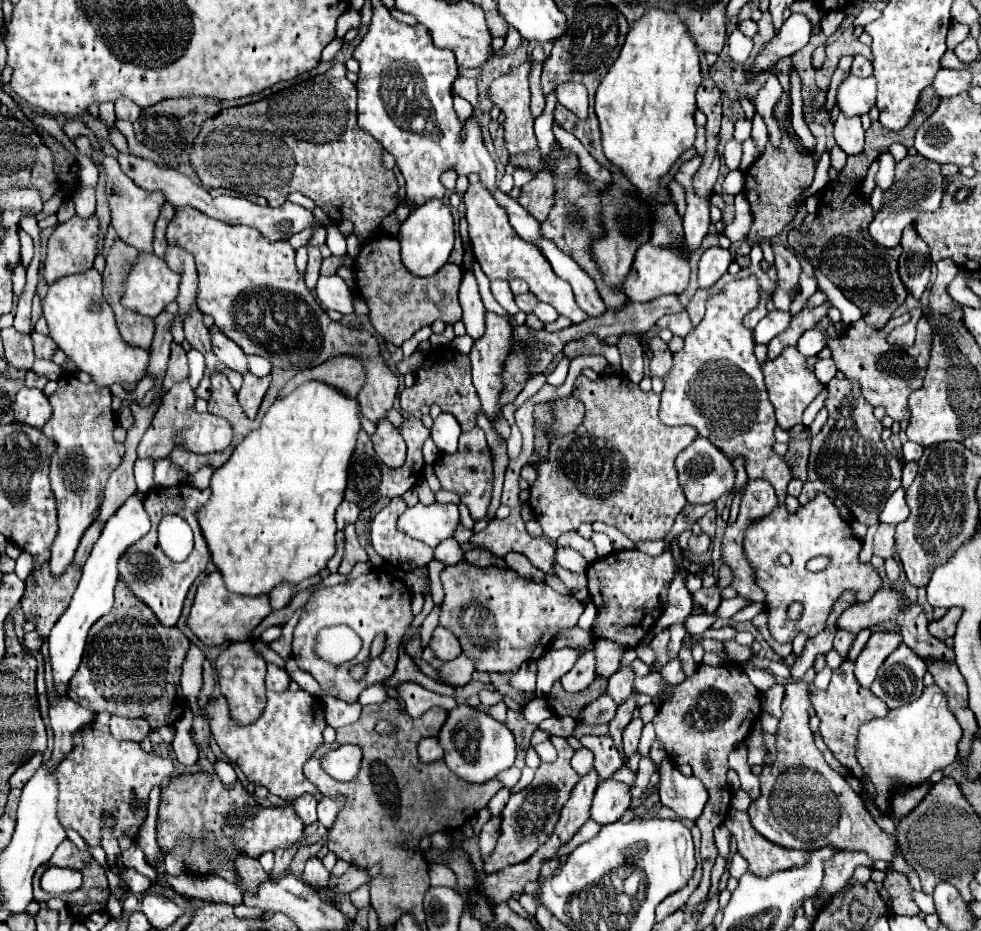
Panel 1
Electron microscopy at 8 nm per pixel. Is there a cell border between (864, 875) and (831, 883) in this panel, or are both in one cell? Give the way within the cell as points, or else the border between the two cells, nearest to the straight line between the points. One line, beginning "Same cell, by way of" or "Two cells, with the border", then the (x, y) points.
Two cells, with the border (845, 889), (847, 882), (853, 876), (856, 867), (860, 865), (872, 867)

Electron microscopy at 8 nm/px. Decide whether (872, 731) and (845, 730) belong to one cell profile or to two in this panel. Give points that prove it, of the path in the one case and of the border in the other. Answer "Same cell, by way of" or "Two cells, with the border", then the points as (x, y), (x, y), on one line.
Two cells, with the border (874, 786), (856, 759), (859, 728), (875, 718), (884, 718), (890, 710)

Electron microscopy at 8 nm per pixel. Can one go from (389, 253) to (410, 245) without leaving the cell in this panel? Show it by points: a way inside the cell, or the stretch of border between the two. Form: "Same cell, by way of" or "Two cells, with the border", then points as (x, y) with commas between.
Two cells, with the border (397, 237), (400, 242), (401, 260), (411, 274), (420, 277), (432, 276), (448, 263)

